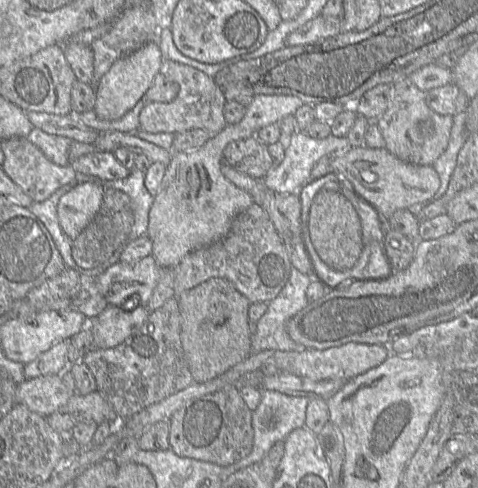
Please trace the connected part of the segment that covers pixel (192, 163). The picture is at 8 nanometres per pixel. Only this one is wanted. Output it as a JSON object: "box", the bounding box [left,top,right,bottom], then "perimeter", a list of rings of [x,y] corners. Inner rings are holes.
{"box":[147,95,303,268],"perimeter":[[[254,95],[246,108],[243,119],[233,125],[226,125],[218,134],[213,135],[201,147],[189,152],[173,152],[150,208],[147,235],[152,241],[152,256],[161,267],[174,268],[187,254],[216,243],[227,236],[235,217],[247,209],[253,199],[246,191],[231,183],[221,172],[223,150],[236,140],[254,136],[259,129],[272,123],[279,123],[285,116],[295,114],[303,101],[293,95]]]}

